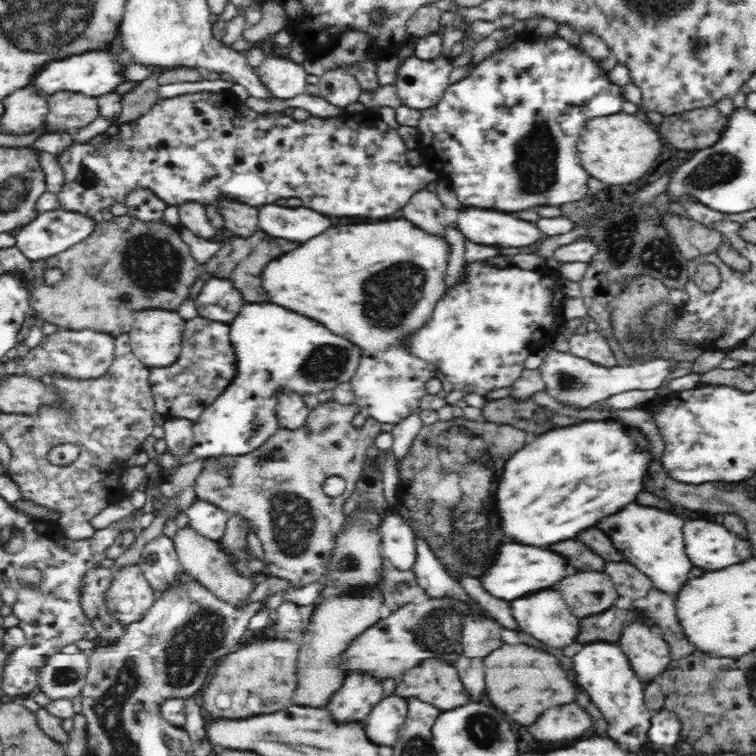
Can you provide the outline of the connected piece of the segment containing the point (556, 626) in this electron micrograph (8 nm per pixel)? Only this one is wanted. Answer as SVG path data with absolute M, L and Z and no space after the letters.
M544 588L538 592L530 592L518 600L510 602L510 610L514 620L520 624L520 628L528 634L532 634L536 640L542 640L550 646L570 646L576 644L574 636L576 636L579 618L574 616L566 604L564 598L560 596L558 590L552 588Z

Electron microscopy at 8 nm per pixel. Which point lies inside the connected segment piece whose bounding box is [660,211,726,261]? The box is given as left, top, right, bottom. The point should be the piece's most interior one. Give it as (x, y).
(693, 239)

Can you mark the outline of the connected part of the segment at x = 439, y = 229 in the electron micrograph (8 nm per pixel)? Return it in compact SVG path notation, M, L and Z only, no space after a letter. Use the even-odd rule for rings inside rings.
M426 190L412 195L410 202L402 209L402 216L430 236L445 240L446 207L438 199L438 195Z

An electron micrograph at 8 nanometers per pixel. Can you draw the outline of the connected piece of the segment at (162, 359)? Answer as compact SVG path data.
M138 312L130 332L132 353L148 369L174 364L182 351L185 322L176 312Z

